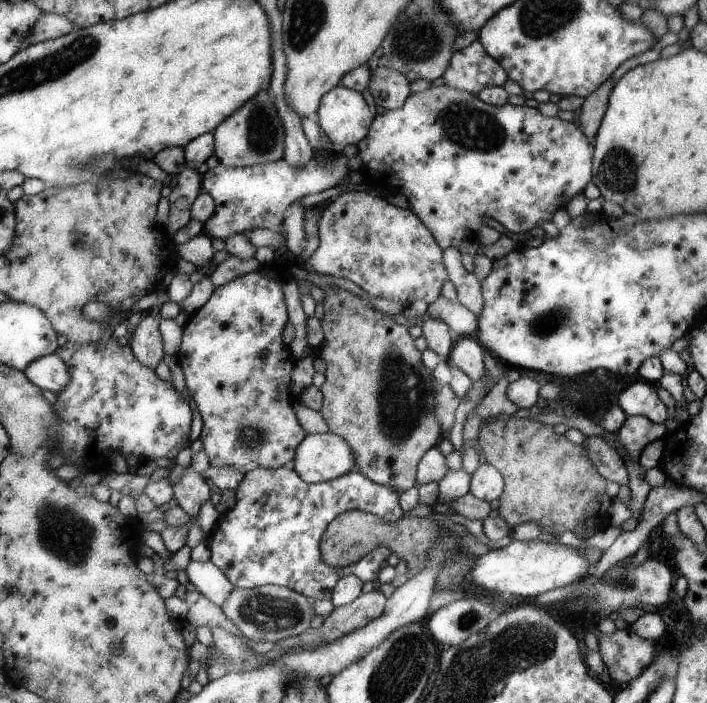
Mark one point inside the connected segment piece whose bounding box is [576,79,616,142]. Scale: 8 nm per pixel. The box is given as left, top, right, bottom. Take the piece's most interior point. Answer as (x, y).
(589, 117)

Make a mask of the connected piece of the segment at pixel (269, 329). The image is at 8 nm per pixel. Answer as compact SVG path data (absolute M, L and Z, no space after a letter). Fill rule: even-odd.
M260 271L237 277L216 287L210 299L196 312L188 315L182 327L180 351L175 357L182 367L186 386L203 418L199 438L213 467L236 467L236 470L244 474L258 467L277 469L293 460L298 446L307 437L298 422L289 389L294 361L282 360L282 330L289 322L282 281L282 277L276 281L263 278ZM244 429L254 429L257 432L259 440L254 445L243 440Z

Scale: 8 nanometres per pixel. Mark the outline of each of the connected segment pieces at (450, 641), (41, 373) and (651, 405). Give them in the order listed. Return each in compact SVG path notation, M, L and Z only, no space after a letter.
M464 597L443 605L430 613L425 621L431 635L447 648L486 629L499 615L491 604Z
M58 352L35 360L25 371L41 389L58 394L72 382L71 368Z
M634 382L620 396L618 405L630 415L640 415L655 423L664 423L668 418L668 408L658 397L657 386L651 383Z

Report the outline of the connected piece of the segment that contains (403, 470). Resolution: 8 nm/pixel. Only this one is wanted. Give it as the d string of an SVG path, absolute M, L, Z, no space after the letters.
M334 286L325 292L325 299L323 300L324 315L321 319L323 328L323 337L321 343L316 347L317 357L322 359L326 364L324 372L325 383L319 388L323 394L323 417L329 426L329 431L332 434L341 436L348 444L355 454L356 466L360 469L363 475L367 475L375 483L381 485L391 486L399 493L406 492L411 489L417 481L418 464L422 460L427 450L430 450L434 444L438 444L440 436L442 436L442 427L439 423L439 418L435 413L436 406L436 391L435 391L435 378L432 375L432 369L429 369L420 360L420 350L414 346L414 338L408 334L406 325L401 325L399 322L394 321L388 313L374 309L372 304L367 299L364 299L348 290L341 287Z

